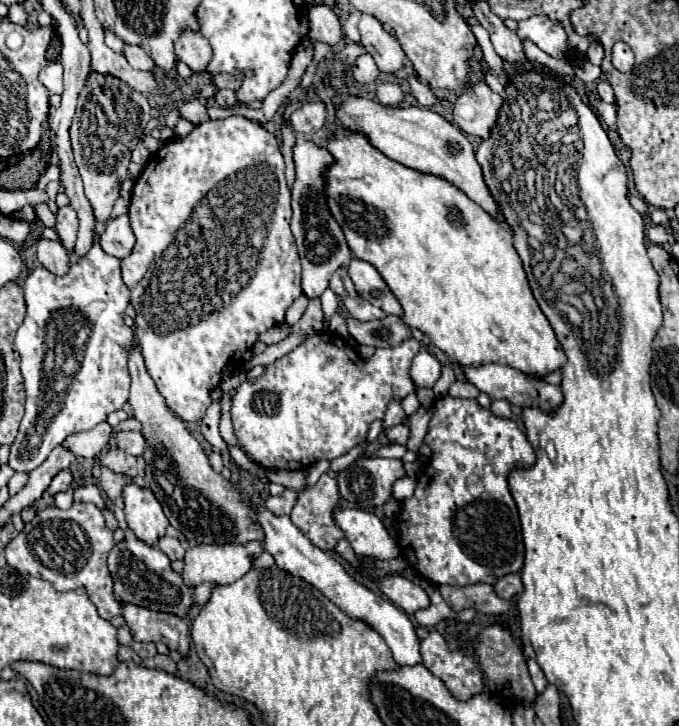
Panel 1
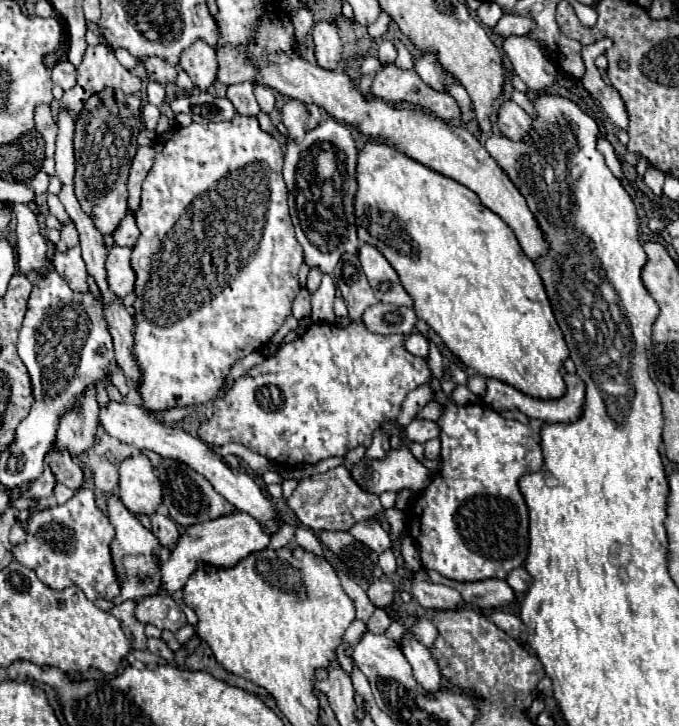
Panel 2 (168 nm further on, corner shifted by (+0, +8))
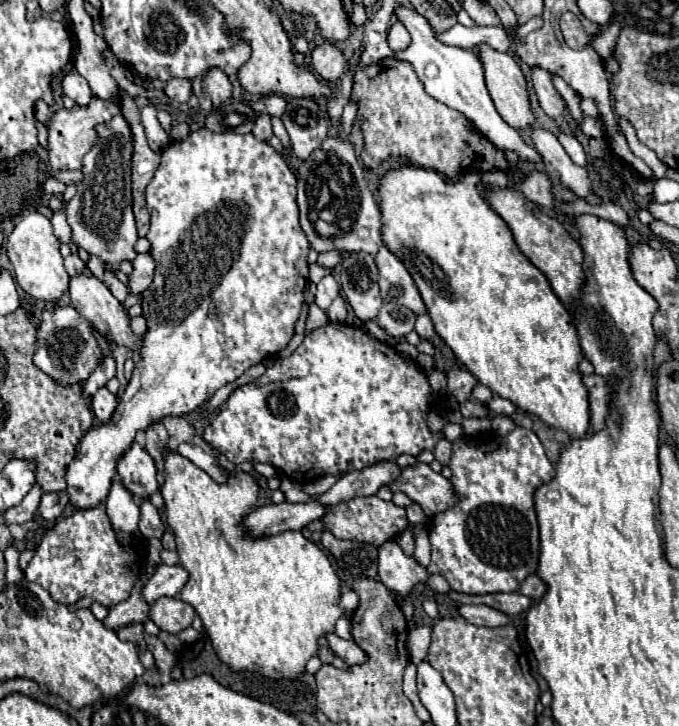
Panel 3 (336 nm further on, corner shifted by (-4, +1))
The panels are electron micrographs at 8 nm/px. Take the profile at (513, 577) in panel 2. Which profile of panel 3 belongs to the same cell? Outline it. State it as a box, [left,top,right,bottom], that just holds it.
[519,574,547,600]

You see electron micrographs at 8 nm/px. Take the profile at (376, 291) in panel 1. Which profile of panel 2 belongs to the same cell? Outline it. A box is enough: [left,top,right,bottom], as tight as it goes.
[357,245,413,307]

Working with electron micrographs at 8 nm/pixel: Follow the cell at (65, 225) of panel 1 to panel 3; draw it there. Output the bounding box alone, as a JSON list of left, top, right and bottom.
[65,254,85,276]

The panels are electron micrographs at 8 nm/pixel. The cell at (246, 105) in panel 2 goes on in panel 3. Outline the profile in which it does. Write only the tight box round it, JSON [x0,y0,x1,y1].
[253,114,273,140]

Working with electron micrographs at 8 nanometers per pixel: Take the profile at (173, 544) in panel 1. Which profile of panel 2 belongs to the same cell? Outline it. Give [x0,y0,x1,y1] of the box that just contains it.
[151,513,181,551]

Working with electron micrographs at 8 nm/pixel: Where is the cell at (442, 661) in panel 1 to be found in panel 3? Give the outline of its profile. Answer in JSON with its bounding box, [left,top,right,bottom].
[409,626,431,664]

